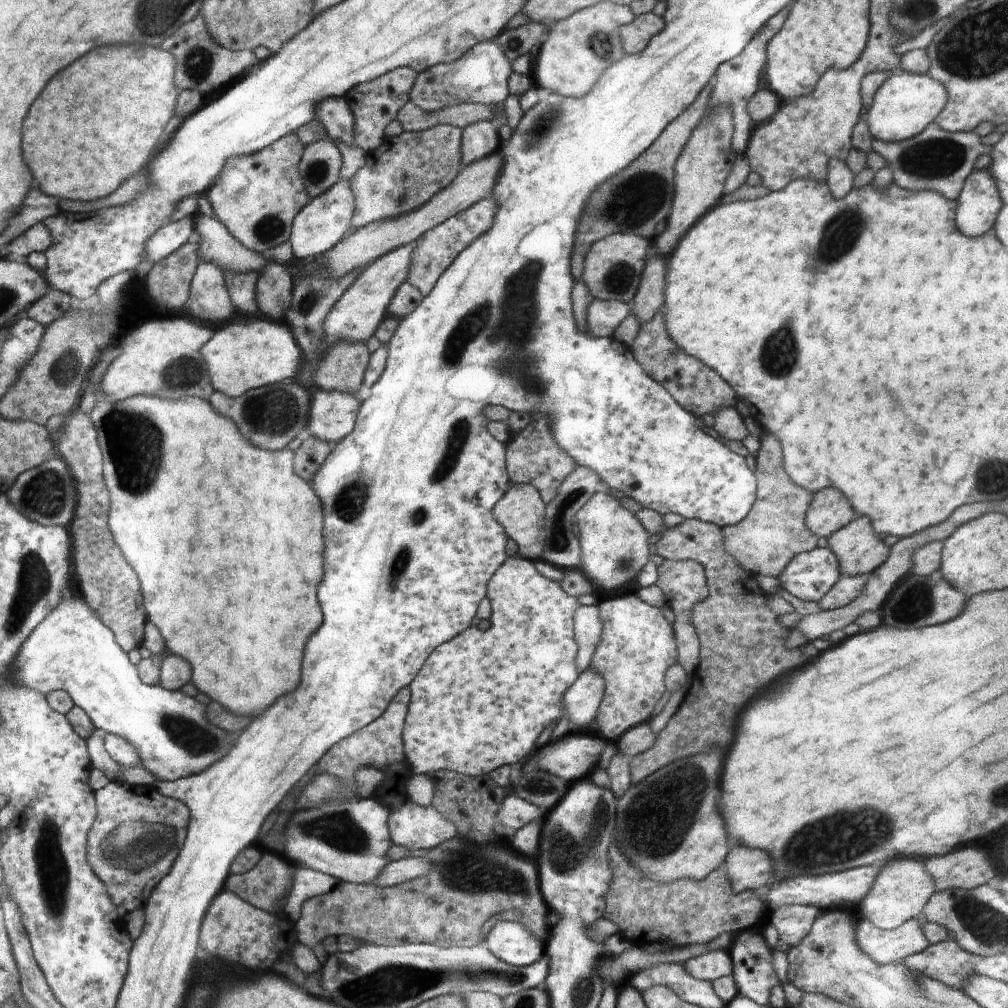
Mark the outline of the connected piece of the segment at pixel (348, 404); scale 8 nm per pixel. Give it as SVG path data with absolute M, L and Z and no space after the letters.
M316 390L306 435L337 444L355 428L362 408L361 395Z

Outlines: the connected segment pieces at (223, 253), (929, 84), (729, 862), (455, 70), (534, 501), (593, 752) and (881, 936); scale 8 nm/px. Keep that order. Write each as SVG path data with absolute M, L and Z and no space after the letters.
M199 214L197 230L203 238L202 262L206 261L234 273L261 272L268 254L254 253L217 216Z
M898 70L879 88L866 120L872 138L900 142L924 131L943 112L949 102L947 88L928 74L910 74Z
M734 846L724 860L733 891L756 890L768 884L773 876L773 860L764 850Z
M493 41L475 44L454 63L440 63L427 71L417 73L409 100L426 112L440 111L462 103L480 103L502 106L508 98L508 76L512 76L509 57Z
M514 485L504 498L496 503L496 520L508 528L508 536L519 546L519 555L531 561L538 560L545 550L546 524L545 513L547 512L543 497L539 489L534 485Z
M561 731L550 744L538 750L544 753L538 768L569 783L575 782L598 764L602 748L602 740L594 738L591 732L565 734Z
M865 918L856 938L860 946L879 963L900 963L926 950L931 944L918 923L920 921L921 918L914 918L898 928L883 929Z

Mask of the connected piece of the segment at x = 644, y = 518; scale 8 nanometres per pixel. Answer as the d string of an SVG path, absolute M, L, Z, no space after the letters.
M644 508L637 514L643 527L653 535L659 532L660 540L656 543L657 553L664 559L683 561L687 558L698 561L706 569L707 584L710 586L709 598L700 601L693 611L693 623L699 636L700 658L690 679L688 688L678 710L671 716L665 728L657 734L655 743L644 752L629 758L631 782L638 784L659 768L680 760L684 756L706 750L712 744L730 746L734 742L734 732L738 732L744 710L750 708L764 692L772 690L784 676L790 676L802 667L808 656L800 647L787 648L788 628L776 622L776 614L766 608L768 594L758 583L758 574L750 574L725 548L725 536L719 525L698 519L686 519L676 528L665 528L663 516L656 511Z

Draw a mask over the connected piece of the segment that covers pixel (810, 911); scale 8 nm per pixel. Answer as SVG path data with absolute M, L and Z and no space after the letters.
M780 905L768 911L767 920L778 931L779 940L796 946L809 932L822 910L812 905Z

